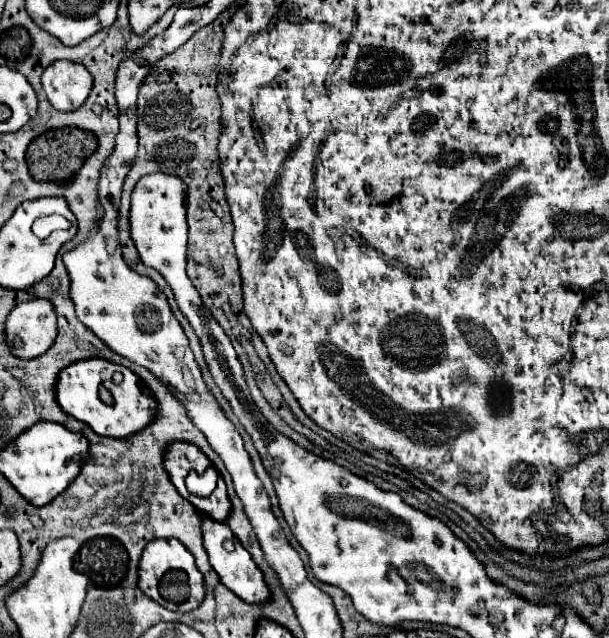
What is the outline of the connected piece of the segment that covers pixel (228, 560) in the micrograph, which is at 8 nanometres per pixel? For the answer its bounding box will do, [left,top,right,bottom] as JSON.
[202,517,272,605]

